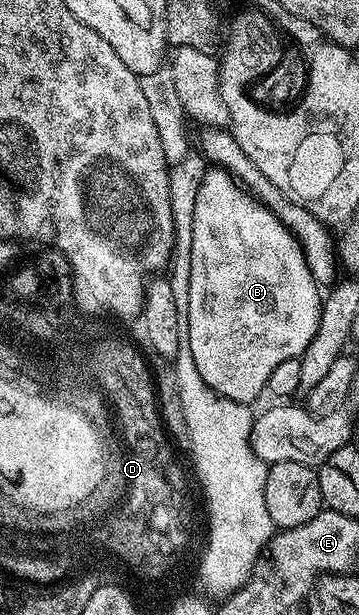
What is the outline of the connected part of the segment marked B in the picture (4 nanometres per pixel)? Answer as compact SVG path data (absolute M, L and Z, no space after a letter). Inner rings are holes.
M211 167L206 170L201 187L198 188L197 201L194 204L193 210L193 243L192 243L192 271L190 272L189 280L189 351L193 351L193 363L197 363L197 373L201 375L201 379L205 379L205 383L215 393L220 393L225 399L233 399L237 403L245 406L250 406L251 401L255 401L259 396L264 396L267 384L269 383L269 374L281 363L285 363L285 359L293 359L294 357L300 358L305 351L305 347L309 347L309 343L319 333L319 306L321 304L321 289L320 286L315 284L313 275L309 271L309 263L305 263L305 255L299 247L299 238L294 237L285 226L281 223L281 219L277 219L275 213L271 213L267 208L259 202L256 197L251 196L238 181L235 180L231 174L225 172L224 169L218 167Z

